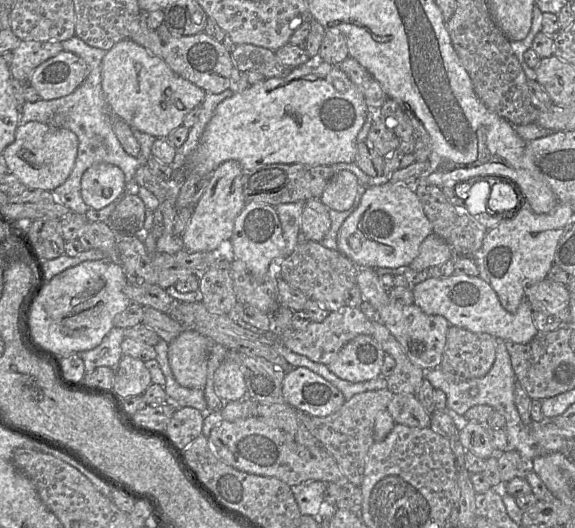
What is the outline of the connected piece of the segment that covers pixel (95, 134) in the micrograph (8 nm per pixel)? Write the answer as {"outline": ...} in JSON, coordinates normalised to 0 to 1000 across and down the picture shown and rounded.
{"outline":[[[127,68],[110,80],[110,95],[125,98],[141,108],[151,127],[153,140],[146,155],[123,178],[92,188],[64,193],[42,193],[37,216],[35,237],[54,229],[90,235],[97,218],[110,218],[113,223],[113,242],[132,254],[137,275],[129,316],[117,341],[90,360],[90,369],[123,402],[148,407],[157,396],[141,371],[141,335],[158,314],[172,309],[197,311],[207,316],[214,328],[226,335],[228,348],[235,341],[235,328],[243,314],[254,313],[256,303],[264,294],[264,277],[271,259],[231,244],[231,252],[242,269],[245,288],[240,297],[231,297],[217,288],[209,267],[195,244],[197,214],[177,174],[177,114],[184,104],[184,95],[155,87],[143,74]]]}

